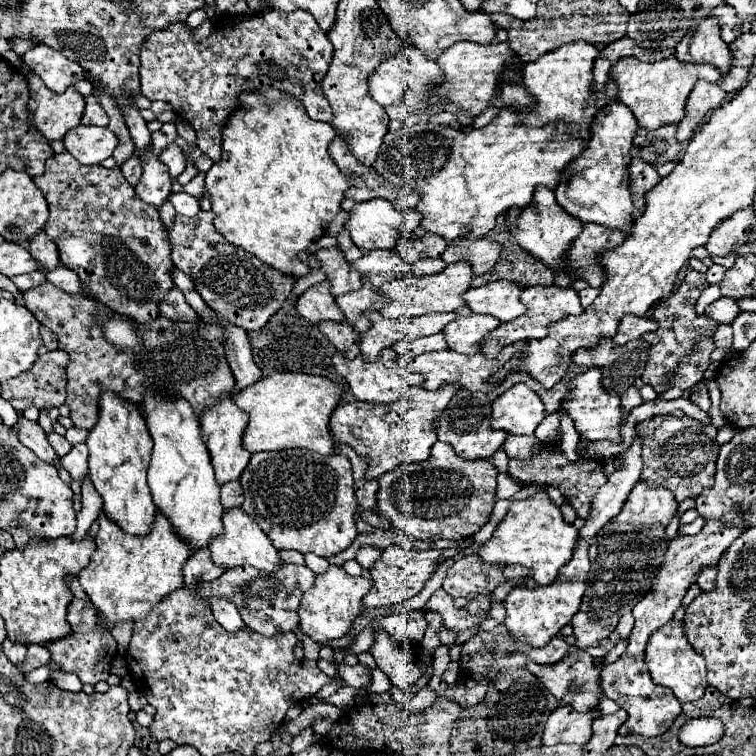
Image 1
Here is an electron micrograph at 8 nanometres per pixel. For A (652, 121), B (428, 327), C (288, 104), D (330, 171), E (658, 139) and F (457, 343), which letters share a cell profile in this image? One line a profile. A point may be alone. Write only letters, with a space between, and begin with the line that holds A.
A
B
C D
E
F

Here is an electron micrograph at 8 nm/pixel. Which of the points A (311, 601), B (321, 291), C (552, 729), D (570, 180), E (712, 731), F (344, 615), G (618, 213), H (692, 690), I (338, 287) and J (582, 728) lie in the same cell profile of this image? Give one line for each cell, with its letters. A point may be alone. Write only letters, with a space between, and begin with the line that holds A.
A F
B
C J
D G
E
H
I

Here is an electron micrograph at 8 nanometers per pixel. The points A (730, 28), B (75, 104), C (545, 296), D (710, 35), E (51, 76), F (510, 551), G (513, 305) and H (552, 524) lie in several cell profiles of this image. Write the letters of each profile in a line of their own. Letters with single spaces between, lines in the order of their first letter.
A
B
C
D
E
F H
G

